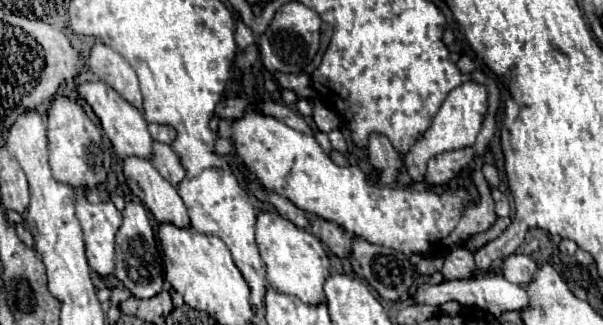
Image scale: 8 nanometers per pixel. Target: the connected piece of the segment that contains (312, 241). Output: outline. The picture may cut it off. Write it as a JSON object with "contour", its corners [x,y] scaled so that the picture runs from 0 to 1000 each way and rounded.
{"contour":[[[434,646],[425,665],[425,745],[444,825],[444,874],[468,905],[494,911],[507,935],[537,935],[537,862],[547,843],[547,800],[534,745],[521,720],[488,695],[458,646]]]}

